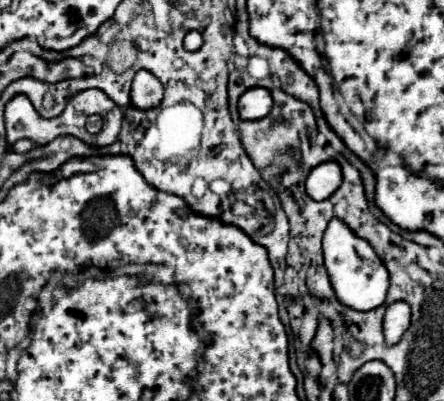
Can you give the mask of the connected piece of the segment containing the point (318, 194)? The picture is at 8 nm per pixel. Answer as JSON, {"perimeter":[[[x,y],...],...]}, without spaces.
{"perimeter":[[[324,161],[314,167],[306,179],[306,193],[314,201],[328,199],[342,183],[342,169],[336,161]]]}

